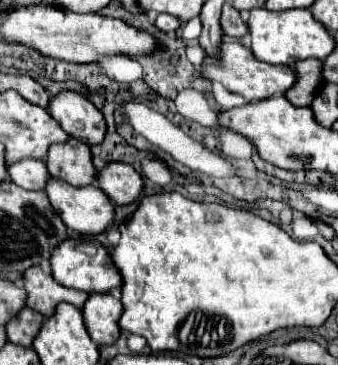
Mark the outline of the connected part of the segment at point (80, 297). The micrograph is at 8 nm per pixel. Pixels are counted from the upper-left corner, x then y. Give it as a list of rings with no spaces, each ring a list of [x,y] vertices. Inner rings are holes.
[[[40,265],[30,267],[28,271],[22,273],[22,283],[26,291],[26,307],[42,313],[44,317],[50,317],[60,301],[72,303],[78,309],[84,305],[88,299],[86,291],[76,291],[76,289],[66,289],[64,285],[56,283],[52,275],[44,273]]]

